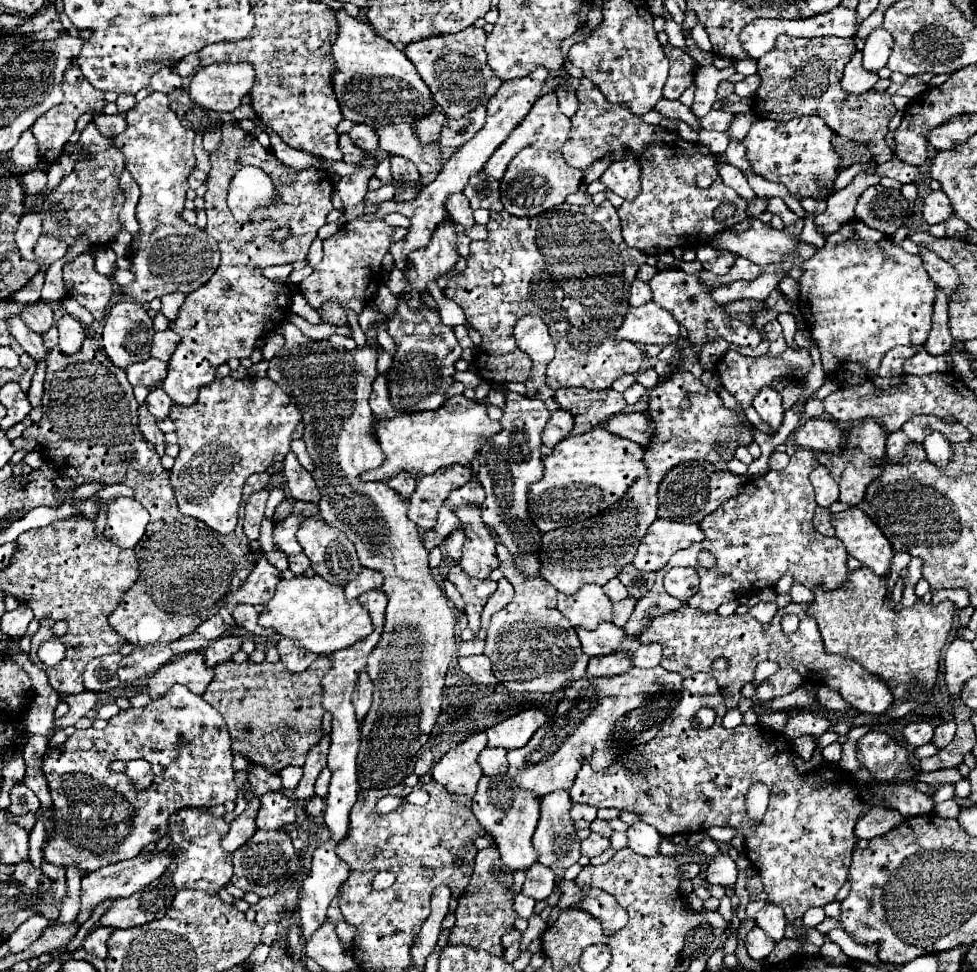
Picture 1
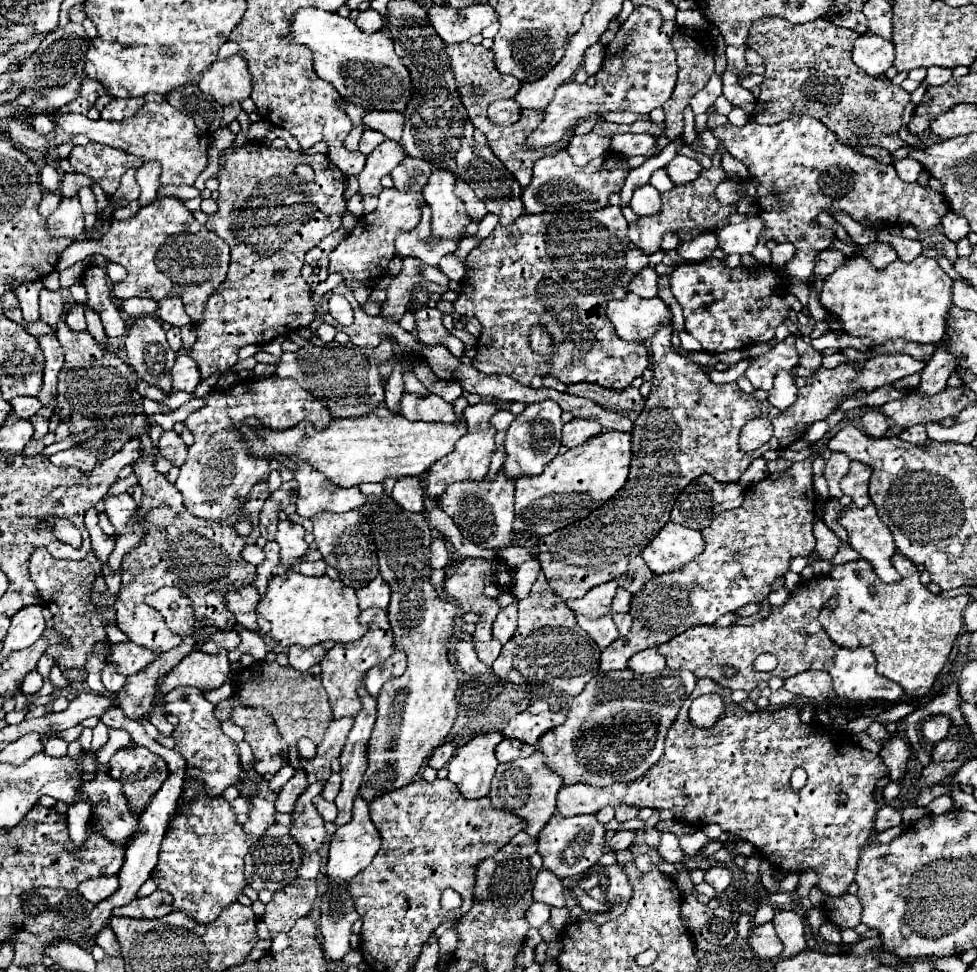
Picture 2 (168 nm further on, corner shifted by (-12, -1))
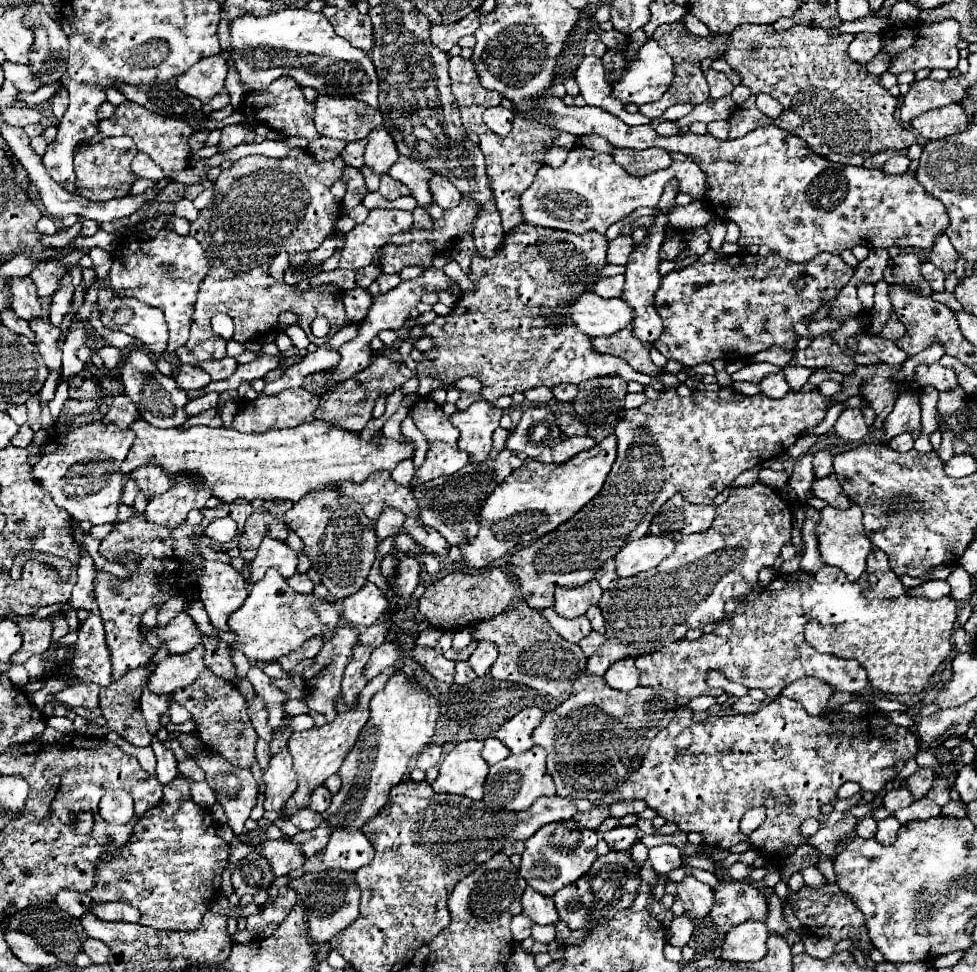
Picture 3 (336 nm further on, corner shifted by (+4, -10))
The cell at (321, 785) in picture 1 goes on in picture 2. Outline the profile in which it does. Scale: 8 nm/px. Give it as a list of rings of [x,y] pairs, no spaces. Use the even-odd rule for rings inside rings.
[[[332,772],[332,776],[328,778],[328,782],[326,782],[324,790],[322,790],[322,796],[324,796],[328,802],[332,802],[332,800],[336,798],[338,790],[340,790],[340,774]]]

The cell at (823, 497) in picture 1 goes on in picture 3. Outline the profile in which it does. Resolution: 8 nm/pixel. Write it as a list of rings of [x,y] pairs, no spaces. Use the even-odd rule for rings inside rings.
[[[828,449],[816,451],[816,455],[814,455],[814,471],[816,471],[816,477],[832,475],[832,453]]]

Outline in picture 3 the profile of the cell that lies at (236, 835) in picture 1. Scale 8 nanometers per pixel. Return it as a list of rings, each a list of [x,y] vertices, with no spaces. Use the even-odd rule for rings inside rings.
[[[202,753],[196,757],[196,763],[206,773],[206,781],[210,785],[210,789],[214,789],[218,803],[224,807],[224,811],[228,815],[228,825],[232,827],[232,831],[236,835],[242,835],[244,823],[250,817],[250,811],[256,805],[256,797],[258,797],[258,787],[256,787],[256,781],[254,781],[250,769],[240,769],[240,767],[224,761],[224,757],[220,757],[218,753]]]

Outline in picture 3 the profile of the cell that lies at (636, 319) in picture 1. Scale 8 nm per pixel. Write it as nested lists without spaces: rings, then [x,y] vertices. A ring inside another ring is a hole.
[[[596,293],[576,297],[568,307],[572,323],[586,335],[612,335],[634,321],[634,313],[622,299],[602,299]]]

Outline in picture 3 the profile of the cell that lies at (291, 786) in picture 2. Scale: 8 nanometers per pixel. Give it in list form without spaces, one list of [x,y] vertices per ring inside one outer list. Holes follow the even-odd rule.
[[[288,747],[274,755],[264,771],[264,809],[280,811],[296,789],[296,773]]]

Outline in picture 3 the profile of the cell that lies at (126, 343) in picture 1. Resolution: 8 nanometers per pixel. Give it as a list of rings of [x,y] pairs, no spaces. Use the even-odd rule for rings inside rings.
[[[132,351],[124,363],[122,363],[122,385],[124,385],[124,393],[130,397],[130,401],[134,403],[134,407],[138,409],[140,417],[144,417],[148,423],[158,425],[158,427],[182,427],[188,419],[186,415],[186,403],[188,393],[176,389],[176,379],[174,377],[166,377],[156,369],[156,363],[150,359],[148,353],[144,351]]]

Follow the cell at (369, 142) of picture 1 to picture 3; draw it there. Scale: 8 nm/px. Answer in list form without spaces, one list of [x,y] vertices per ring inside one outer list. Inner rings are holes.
[[[366,139],[348,143],[348,145],[344,147],[344,151],[342,151],[342,159],[344,159],[344,163],[350,165],[350,167],[362,169],[362,167],[364,167],[364,149],[366,149]]]

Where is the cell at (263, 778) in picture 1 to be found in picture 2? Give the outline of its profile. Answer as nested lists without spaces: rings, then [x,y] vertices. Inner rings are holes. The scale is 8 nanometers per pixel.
[[[234,704],[234,712],[232,712],[230,720],[246,730],[246,742],[250,744],[252,754],[254,754],[254,770],[260,776],[276,774],[282,766],[288,766],[288,744],[276,732],[272,716],[268,716],[262,710],[254,710],[254,708],[248,708],[248,706],[242,706],[242,704]]]

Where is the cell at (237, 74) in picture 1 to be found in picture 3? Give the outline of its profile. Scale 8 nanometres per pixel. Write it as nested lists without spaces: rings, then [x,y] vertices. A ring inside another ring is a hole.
[[[210,55],[200,59],[188,73],[182,73],[176,81],[176,87],[190,97],[196,97],[202,103],[208,103],[214,95],[224,89],[228,65],[222,55]]]

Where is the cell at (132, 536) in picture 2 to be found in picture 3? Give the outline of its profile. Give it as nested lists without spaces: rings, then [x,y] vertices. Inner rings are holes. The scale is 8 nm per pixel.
[[[68,399],[60,411],[56,423],[66,425],[68,429],[56,433],[42,449],[40,461],[32,467],[32,477],[40,483],[40,487],[52,495],[54,503],[68,511],[74,521],[90,521],[98,523],[114,523],[118,515],[118,507],[122,503],[122,489],[126,477],[120,473],[120,465],[126,453],[132,447],[134,433],[132,429],[122,429],[118,425],[106,425],[104,417],[92,419],[86,427],[74,427],[74,419],[84,415],[90,417],[100,411],[102,401],[78,401]]]

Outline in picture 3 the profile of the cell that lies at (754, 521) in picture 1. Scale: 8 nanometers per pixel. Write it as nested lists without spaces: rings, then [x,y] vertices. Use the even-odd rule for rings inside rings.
[[[760,483],[748,489],[732,489],[726,503],[716,507],[716,517],[708,531],[682,537],[674,553],[658,569],[618,579],[612,591],[604,591],[598,607],[604,617],[606,641],[588,659],[586,671],[602,677],[620,659],[636,659],[658,651],[672,641],[684,639],[684,633],[692,627],[720,621],[724,603],[732,597],[746,597],[758,581],[758,571],[774,565],[782,545],[790,539],[790,519],[792,507],[776,489]]]

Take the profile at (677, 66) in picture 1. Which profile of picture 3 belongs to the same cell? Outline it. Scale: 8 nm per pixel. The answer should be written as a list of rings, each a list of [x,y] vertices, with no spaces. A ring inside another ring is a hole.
[[[676,21],[676,23],[670,23],[670,25],[660,25],[660,29],[654,31],[654,39],[658,41],[660,47],[664,47],[668,51],[668,55],[674,59],[674,65],[678,69],[678,75],[672,83],[672,87],[664,93],[664,97],[656,103],[648,103],[648,105],[642,105],[640,107],[640,113],[646,115],[646,117],[660,117],[670,105],[676,105],[676,103],[704,103],[709,97],[709,86],[700,69],[700,62],[704,59],[718,59],[726,53],[728,49],[728,35],[712,35],[712,37],[700,37],[700,35],[694,35],[684,27],[684,21]]]

